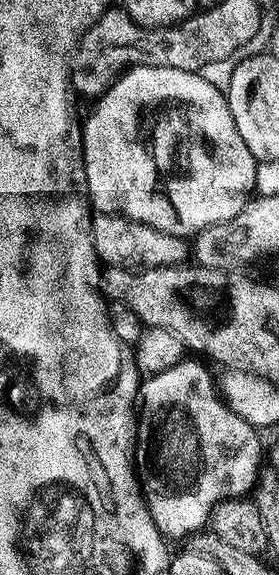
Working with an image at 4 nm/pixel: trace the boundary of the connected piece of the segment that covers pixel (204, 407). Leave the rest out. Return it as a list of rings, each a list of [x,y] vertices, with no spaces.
[[[183,359],[169,370],[145,376],[138,385],[138,412],[134,417],[134,468],[150,515],[161,534],[168,539],[183,539],[190,533],[203,530],[219,501],[251,494],[262,468],[261,434],[256,426],[246,423],[246,419],[236,414],[222,399],[217,378],[216,381],[212,378],[211,371],[207,369],[209,366],[203,360],[192,360],[196,361]]]

